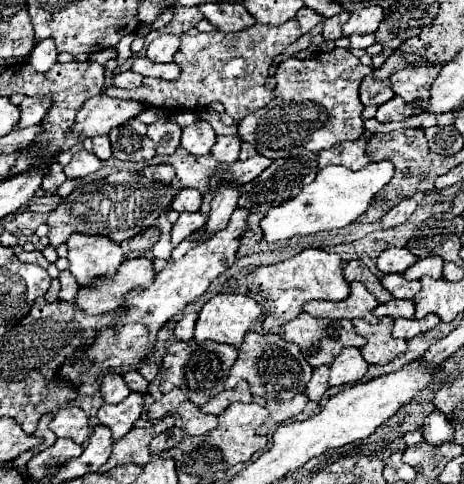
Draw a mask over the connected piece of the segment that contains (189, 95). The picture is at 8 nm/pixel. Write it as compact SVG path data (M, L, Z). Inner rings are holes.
M295 19L285 21L279 27L271 25L253 25L249 29L237 33L197 33L197 35L181 35L181 47L175 53L175 63L181 67L181 75L173 81L161 79L143 79L143 85L137 89L119 89L107 87L105 93L117 99L131 99L147 107L161 109L191 109L201 111L209 107L213 101L221 101L225 112L233 121L245 119L249 113L255 113L263 105L273 101L275 91L267 89L269 67L277 55L285 51L293 41L301 37L299 23Z

